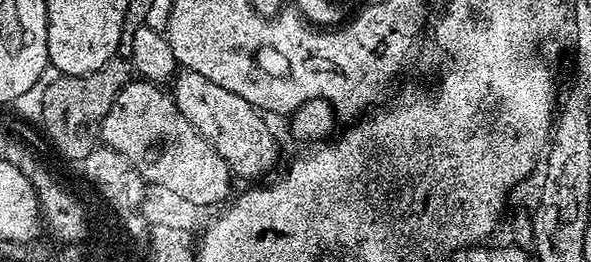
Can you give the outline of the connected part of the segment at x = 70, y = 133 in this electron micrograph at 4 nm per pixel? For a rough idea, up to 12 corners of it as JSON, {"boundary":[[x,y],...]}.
{"boundary":[[132,67],[64,75],[44,93],[40,126],[66,159],[96,146],[96,128]]}

